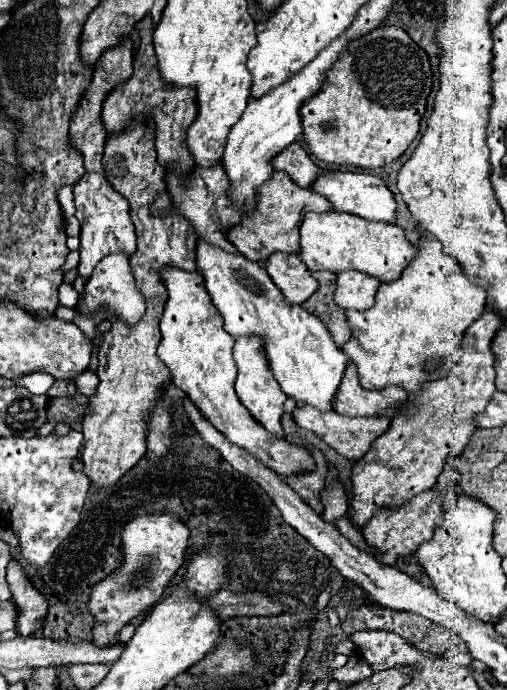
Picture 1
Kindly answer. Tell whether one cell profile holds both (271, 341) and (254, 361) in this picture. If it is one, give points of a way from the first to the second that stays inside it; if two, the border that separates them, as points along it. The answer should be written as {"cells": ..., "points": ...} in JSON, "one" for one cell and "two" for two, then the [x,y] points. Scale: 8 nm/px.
{"cells":"two","points":[[235,337],[257,336],[261,339],[261,351],[264,351],[268,366],[274,378],[282,387],[282,390],[289,397]]}

